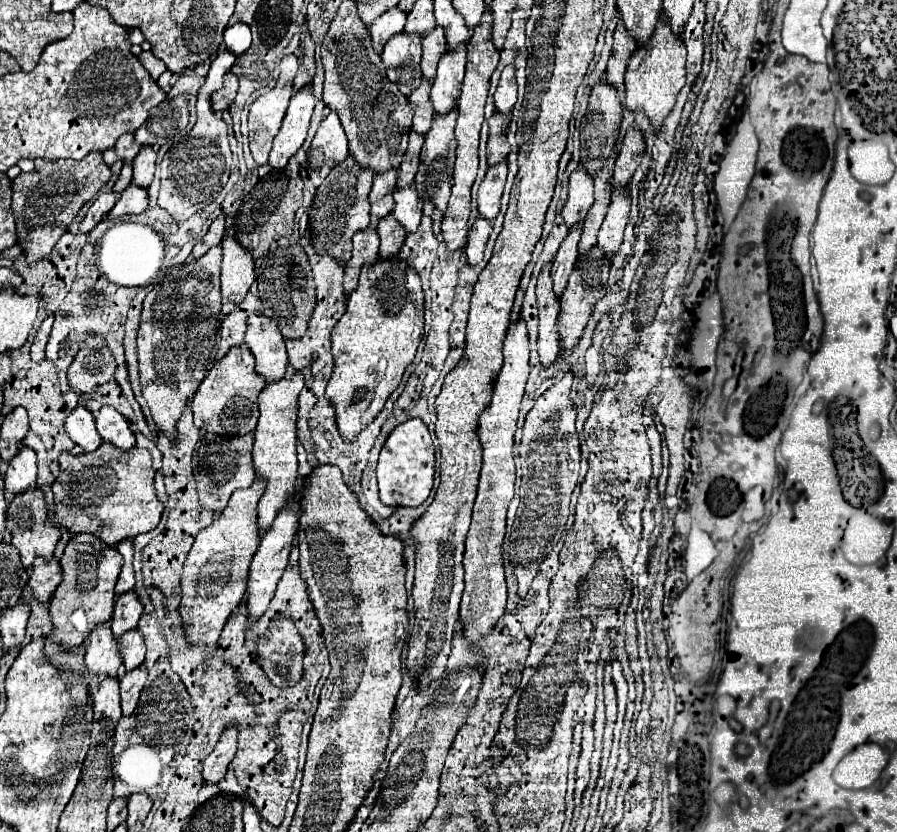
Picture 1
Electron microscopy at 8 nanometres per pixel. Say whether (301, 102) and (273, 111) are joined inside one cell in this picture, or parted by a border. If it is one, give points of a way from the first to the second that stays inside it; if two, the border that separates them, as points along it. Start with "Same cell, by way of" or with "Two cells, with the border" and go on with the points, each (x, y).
Two cells, with the border (269, 164), (269, 155), (273, 146), (274, 138), (278, 135), (278, 132), (280, 131), (290, 100), (292, 99), (293, 93), (295, 93), (295, 91)

